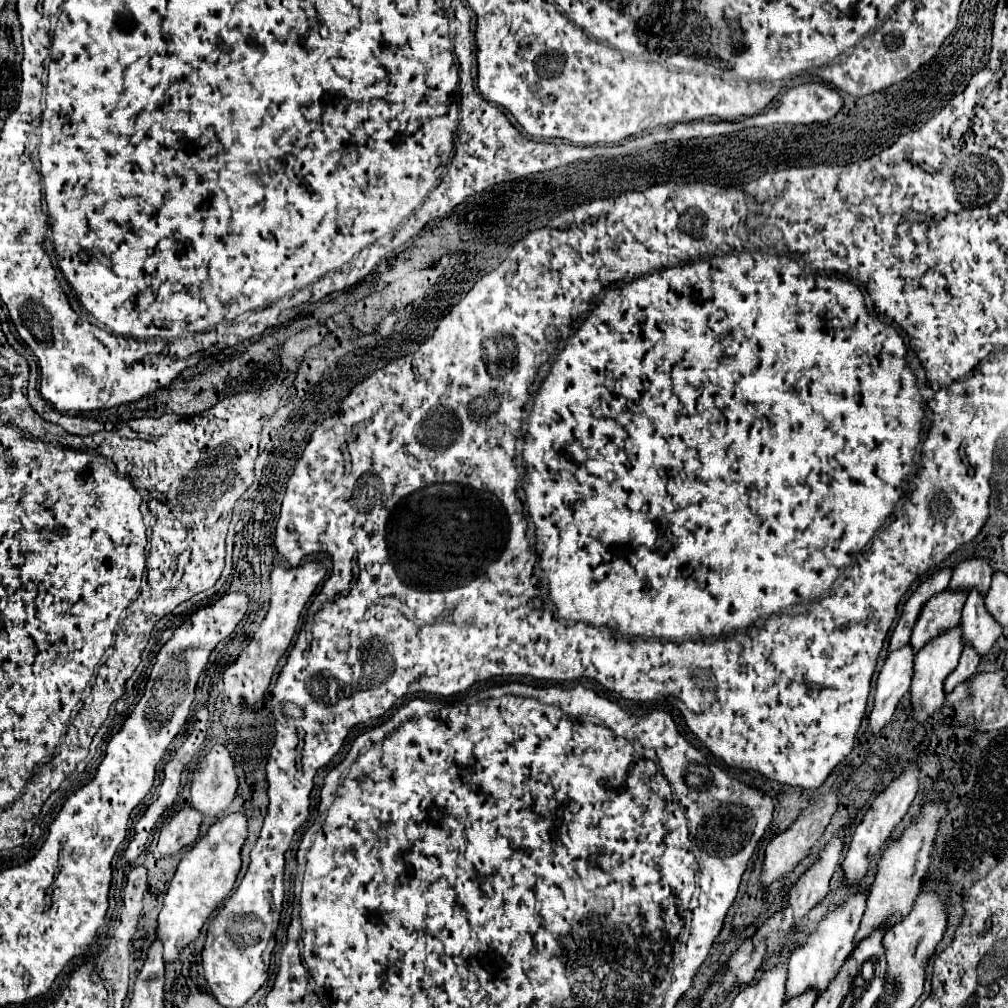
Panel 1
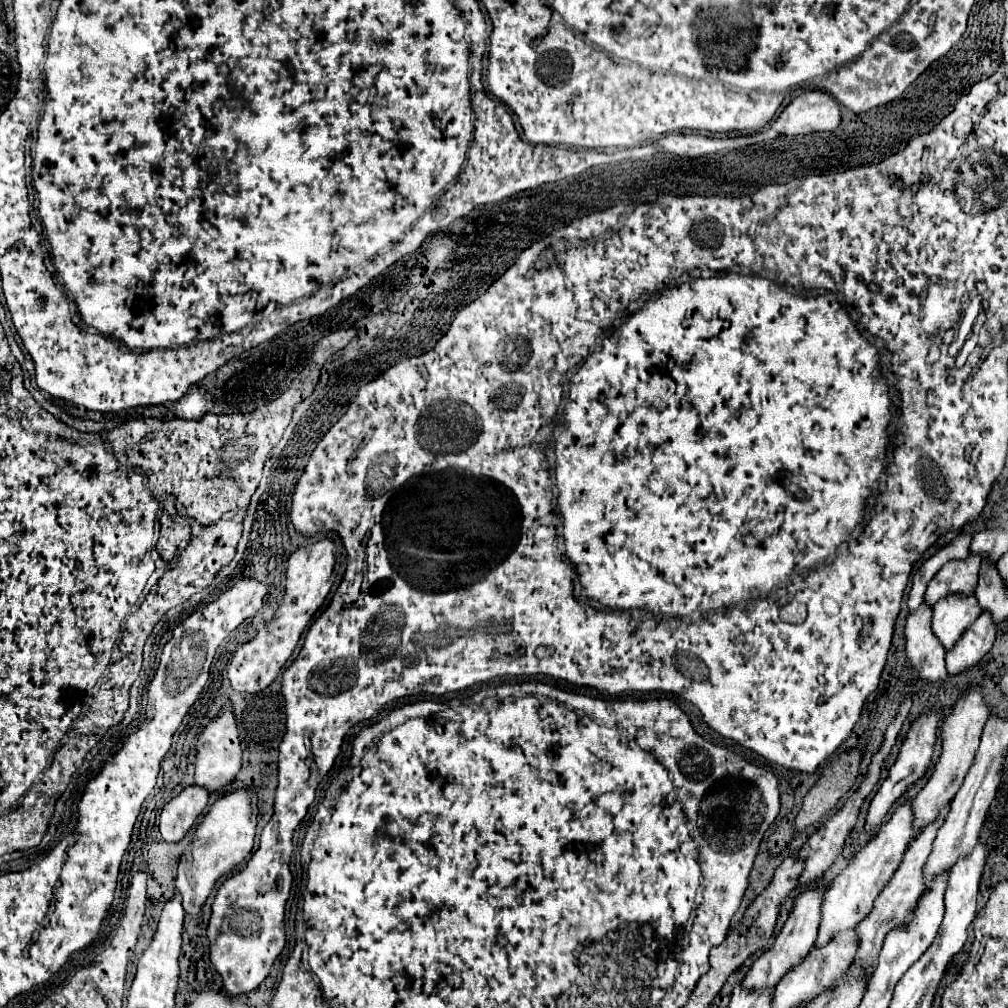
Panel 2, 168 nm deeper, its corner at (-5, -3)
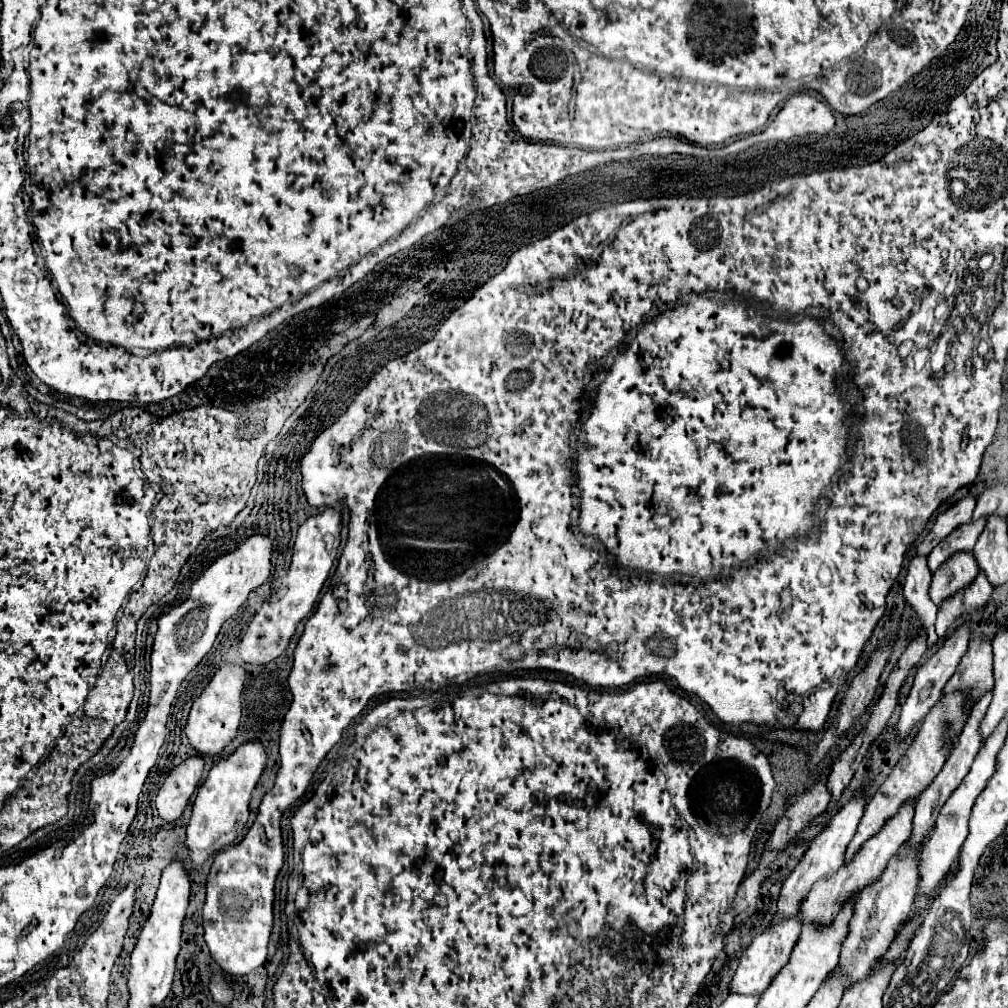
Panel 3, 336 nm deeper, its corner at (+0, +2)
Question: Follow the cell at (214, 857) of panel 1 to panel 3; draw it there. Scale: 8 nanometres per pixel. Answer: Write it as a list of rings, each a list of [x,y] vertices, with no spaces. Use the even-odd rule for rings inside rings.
[[[260,742],[242,744],[232,756],[222,756],[208,772],[208,778],[198,788],[198,796],[192,806],[192,818],[186,828],[186,848],[194,868],[202,866],[212,854],[238,842],[242,836],[250,810],[250,798],[260,774],[266,766],[266,752]]]

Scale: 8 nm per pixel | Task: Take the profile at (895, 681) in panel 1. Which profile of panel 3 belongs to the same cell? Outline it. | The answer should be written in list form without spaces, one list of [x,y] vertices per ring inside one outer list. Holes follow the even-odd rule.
[[[914,556],[904,582],[904,598],[920,620],[920,628],[926,632],[928,648],[938,644],[938,636],[934,636],[934,608],[936,604],[930,600],[930,570],[926,566],[926,556]]]

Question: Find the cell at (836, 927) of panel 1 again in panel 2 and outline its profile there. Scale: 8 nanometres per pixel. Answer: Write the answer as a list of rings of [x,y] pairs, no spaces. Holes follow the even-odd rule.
[[[903,801],[895,811],[891,813],[891,819],[883,823],[877,833],[867,841],[849,861],[849,865],[833,879],[831,889],[827,891],[827,901],[823,905],[823,921],[819,927],[819,937],[817,937],[817,947],[825,945],[829,937],[833,937],[841,929],[851,929],[861,923],[867,913],[873,909],[873,901],[887,883],[887,877],[891,877],[891,871],[895,871],[895,865],[899,865],[907,845],[911,843],[911,835],[915,833],[915,815],[913,815],[913,803]]]

